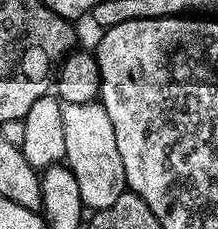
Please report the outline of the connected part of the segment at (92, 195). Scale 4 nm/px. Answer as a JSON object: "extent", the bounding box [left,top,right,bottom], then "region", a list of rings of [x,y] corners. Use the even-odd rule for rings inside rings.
{"extent":[62,102,127,212],"region":[[[101,102],[93,103],[67,103],[62,108],[64,117],[64,145],[66,146],[65,162],[76,177],[76,185],[80,185],[80,197],[83,208],[91,212],[108,209],[116,197],[127,191],[124,177],[124,161],[120,161],[120,149],[116,149],[116,132],[112,130],[112,121],[108,121],[108,113]]]}

